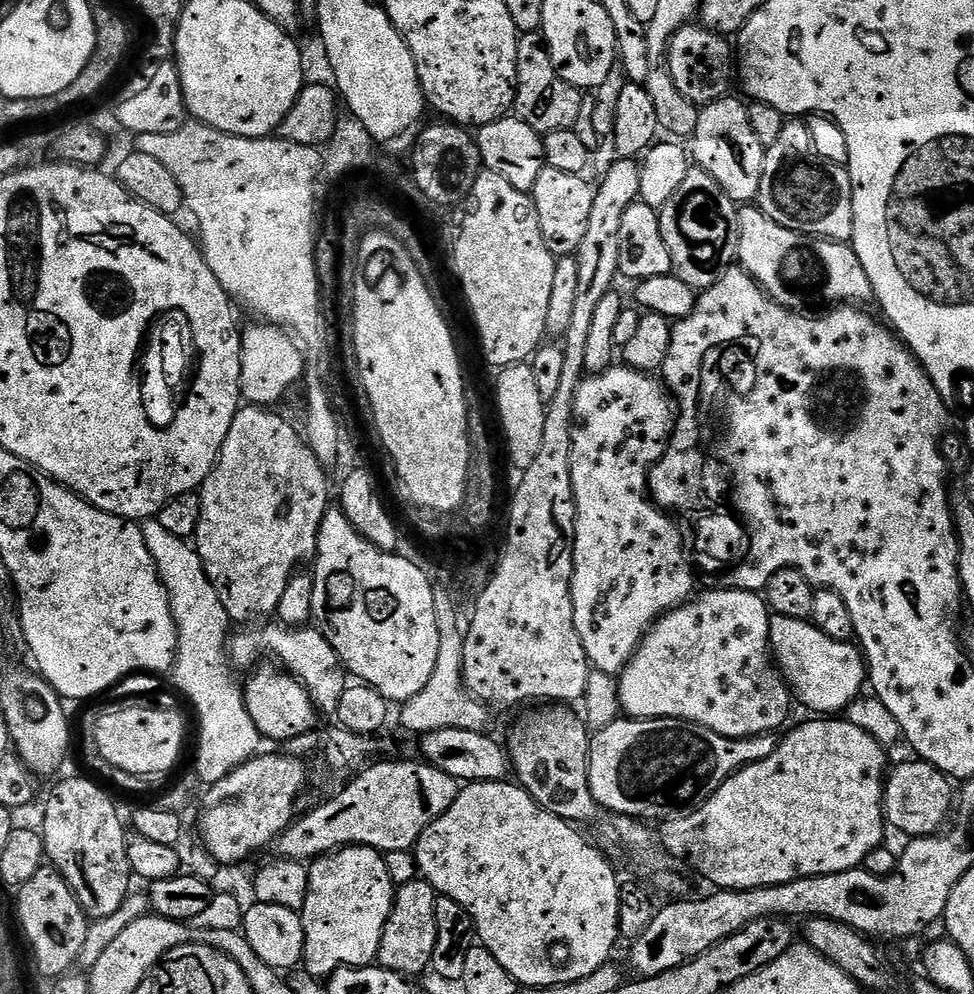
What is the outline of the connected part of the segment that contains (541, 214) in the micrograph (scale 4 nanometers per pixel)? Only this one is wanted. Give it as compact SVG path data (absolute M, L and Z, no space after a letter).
M546 166L542 170L542 174L538 174L538 182L534 182L532 187L530 195L538 210L538 222L542 226L542 238L546 238L546 246L557 258L571 256L579 252L582 238L586 238L586 225L590 222L590 210L594 210L596 190L591 183L588 185L584 179L583 175L565 174L562 170L554 170Z

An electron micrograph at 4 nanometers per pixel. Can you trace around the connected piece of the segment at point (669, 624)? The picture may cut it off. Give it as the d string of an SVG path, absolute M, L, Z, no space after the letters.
M717 586L713 592L702 592L689 600L687 604L680 605L679 608L675 608L672 612L665 612L649 628L648 635L641 640L639 648L637 648L636 653L632 656L632 661L625 666L623 672L619 673L618 687L620 689L621 709L629 717L638 720L690 720L706 726L710 730L714 730L714 734L722 734L726 738L734 738L735 740L775 733L777 731L775 728L780 728L787 722L788 715L792 712L792 700L794 704L794 696L774 663L772 650L768 643L770 609L763 595L723 586Z

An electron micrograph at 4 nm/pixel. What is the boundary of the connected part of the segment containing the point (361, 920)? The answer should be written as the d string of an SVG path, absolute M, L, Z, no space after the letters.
M349 844L347 848L338 848L326 856L317 856L308 864L306 902L300 912L306 934L302 968L312 976L327 978L339 968L364 968L373 963L379 957L382 930L390 918L390 910L395 898L396 888L390 882L384 853L377 848Z

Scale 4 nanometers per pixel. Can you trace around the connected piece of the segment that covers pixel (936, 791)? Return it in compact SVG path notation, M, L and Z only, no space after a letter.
M919 758L911 759L897 768L895 765L887 773L884 786L884 818L891 827L893 824L898 831L905 832L905 837L935 836L949 823L953 815L954 784L932 764Z

